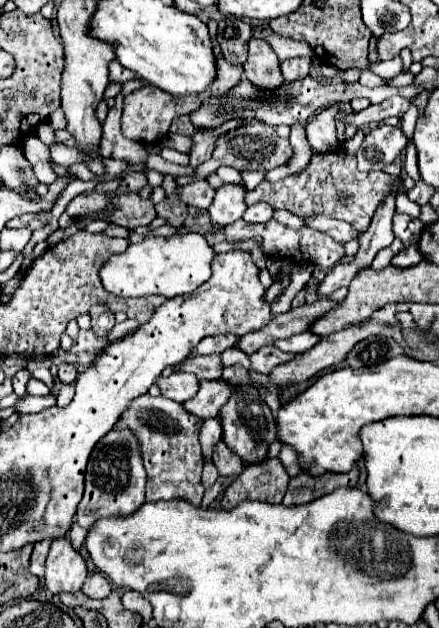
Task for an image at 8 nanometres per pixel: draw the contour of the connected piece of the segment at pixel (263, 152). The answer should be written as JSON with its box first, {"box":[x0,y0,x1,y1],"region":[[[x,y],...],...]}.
{"box":[198,121,292,179],"region":[[[252,121],[252,123],[246,123],[240,129],[234,129],[230,133],[224,133],[218,139],[218,143],[220,145],[214,149],[214,153],[210,157],[210,163],[204,163],[204,165],[198,167],[198,179],[208,177],[210,173],[214,173],[222,165],[234,167],[238,171],[246,171],[246,169],[252,169],[252,171],[268,171],[268,169],[276,169],[280,165],[288,165],[290,163],[290,157],[292,157],[290,141],[278,137],[276,135],[276,129],[270,127],[270,125],[266,125],[266,123],[262,123],[262,121]]]}

